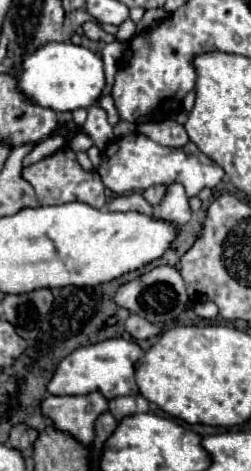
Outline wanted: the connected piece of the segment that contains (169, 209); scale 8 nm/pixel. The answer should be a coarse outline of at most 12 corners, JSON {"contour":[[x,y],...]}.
{"contour":[[177,182],[157,204],[155,216],[183,226],[191,218],[189,196]]}

